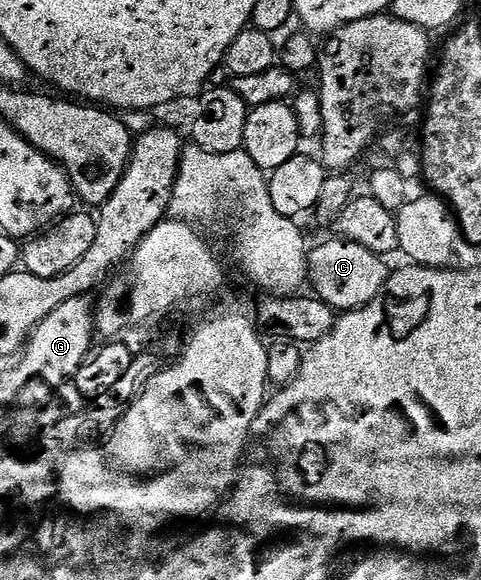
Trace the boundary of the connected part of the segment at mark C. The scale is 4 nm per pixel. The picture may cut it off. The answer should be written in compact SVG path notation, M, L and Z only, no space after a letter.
M335 239L336 241L324 241L307 250L308 279L307 284L312 285L311 292L326 303L331 309L347 311L360 309L366 303L370 303L382 291L382 287L388 281L390 266L385 258L378 253L372 253L366 247L362 247L353 241Z

